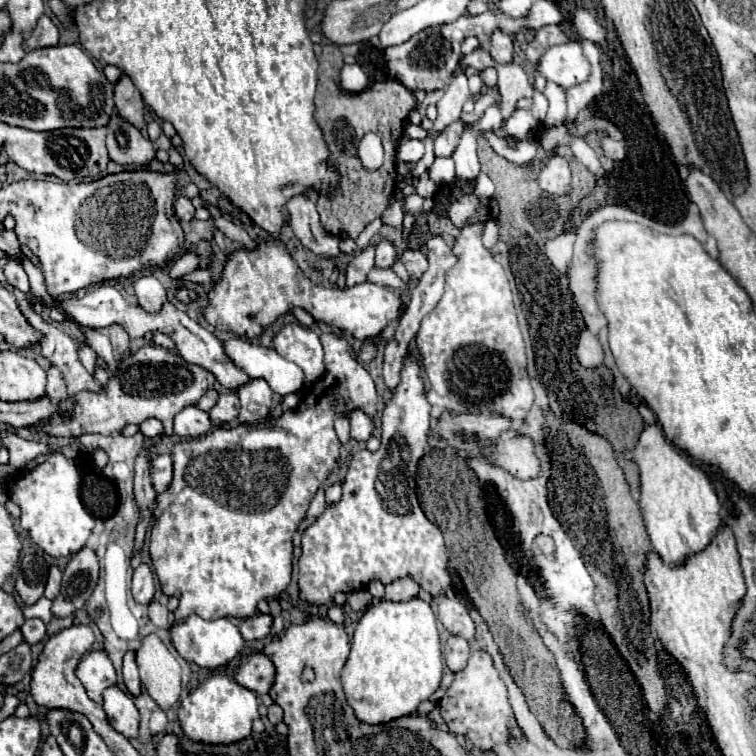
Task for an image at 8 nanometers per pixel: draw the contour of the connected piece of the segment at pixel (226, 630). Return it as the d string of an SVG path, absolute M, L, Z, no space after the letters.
M192 614L186 622L172 626L172 644L178 650L180 656L184 656L188 662L196 662L202 668L218 668L230 662L246 644L236 624L232 624L228 618L218 620L204 620L198 614Z

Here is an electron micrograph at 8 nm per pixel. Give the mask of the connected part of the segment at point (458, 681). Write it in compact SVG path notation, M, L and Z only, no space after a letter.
M474 652L470 656L468 666L454 674L454 682L446 690L438 706L450 732L468 736L482 750L490 750L494 744L506 742L506 738L510 736L510 730L516 726L512 708L506 696L506 686L498 676L498 670L488 652Z

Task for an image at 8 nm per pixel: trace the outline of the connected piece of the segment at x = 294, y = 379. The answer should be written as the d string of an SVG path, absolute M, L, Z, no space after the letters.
M230 338L222 342L226 356L232 364L238 364L252 378L266 378L274 392L280 396L298 392L304 384L304 372L294 362L288 362L272 348L252 344L244 338Z

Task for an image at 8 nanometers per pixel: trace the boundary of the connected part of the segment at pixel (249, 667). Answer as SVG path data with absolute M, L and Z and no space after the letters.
M256 652L248 656L244 666L240 666L234 680L258 694L266 694L274 684L274 676L276 676L276 670L272 660L266 654Z

